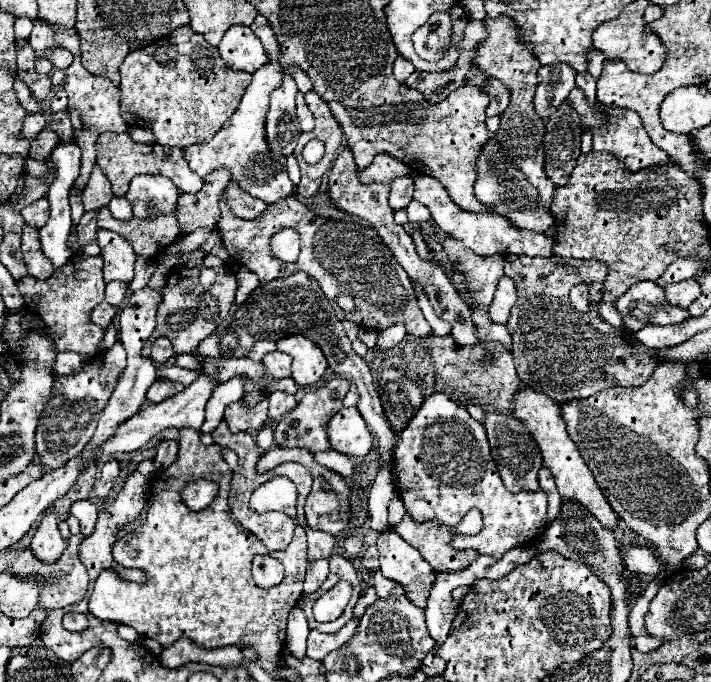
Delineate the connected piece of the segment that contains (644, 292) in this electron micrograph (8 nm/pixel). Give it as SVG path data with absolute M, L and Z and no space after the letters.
M651 280L637 282L619 300L615 300L615 308L623 318L623 328L629 332L639 332L649 322L665 326L689 318L687 310L667 304L665 292Z

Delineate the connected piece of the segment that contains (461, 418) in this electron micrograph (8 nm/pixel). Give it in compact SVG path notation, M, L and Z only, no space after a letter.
M431 394L425 398L421 410L415 414L411 424L401 434L401 440L395 448L395 466L393 468L397 474L397 486L399 486L401 500L405 502L407 512L419 522L437 518L441 524L459 524L459 520L471 508L479 508L483 512L485 528L477 536L455 534L453 548L457 548L457 550L473 548L479 554L495 556L495 560L499 560L499 556L509 552L509 548L533 544L549 526L547 496L541 490L517 492L517 494L507 492L507 488L497 472L497 466L491 458L491 450L489 450L489 442L487 442L483 424L473 420L463 406L459 406L455 400L451 400L445 394Z

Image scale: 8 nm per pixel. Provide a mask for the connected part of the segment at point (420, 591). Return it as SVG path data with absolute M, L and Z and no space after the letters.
M393 530L381 532L377 538L381 574L403 586L407 598L419 606L427 608L427 596L431 592L431 582L435 582L433 568L421 558L421 554L411 548Z

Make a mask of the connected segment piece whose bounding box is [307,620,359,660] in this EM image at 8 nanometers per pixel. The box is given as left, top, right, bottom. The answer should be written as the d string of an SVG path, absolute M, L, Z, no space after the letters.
M351 620L335 634L321 634L317 630L311 630L309 640L307 640L307 656L313 660L323 660L329 652L341 648L355 634L357 624L359 620Z

